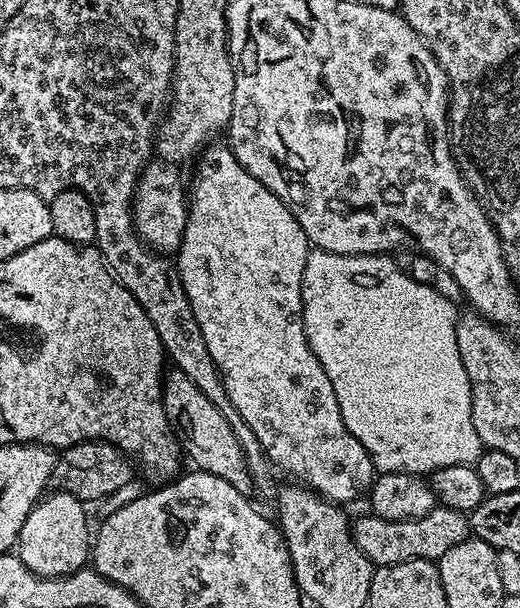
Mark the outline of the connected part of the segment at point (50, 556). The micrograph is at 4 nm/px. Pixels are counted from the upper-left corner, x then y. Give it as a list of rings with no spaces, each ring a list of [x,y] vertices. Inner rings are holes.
[[[62,489],[44,494],[36,503],[25,525],[21,525],[17,554],[19,560],[34,575],[61,577],[71,575],[88,566],[93,551],[93,531],[87,528],[87,511],[83,500],[73,497]],[[55,494],[55,495],[51,495]]]

